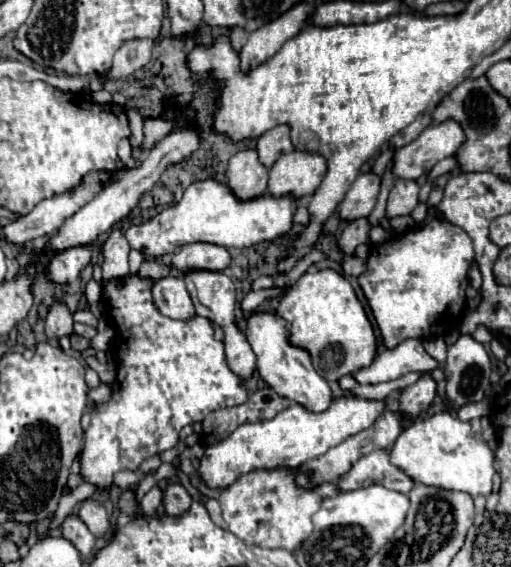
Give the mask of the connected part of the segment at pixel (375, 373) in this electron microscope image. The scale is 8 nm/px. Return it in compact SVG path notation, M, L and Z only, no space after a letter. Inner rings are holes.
M406 339L396 349L382 351L370 367L354 373L354 379L358 383L382 383L398 379L410 371L426 373L436 367L440 367L440 363L424 351L418 339Z

